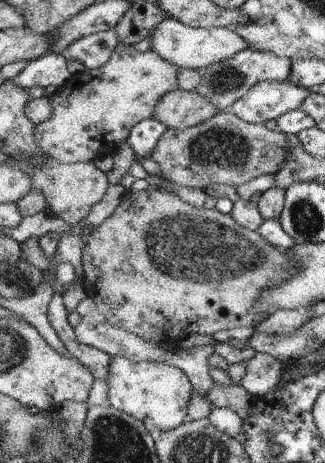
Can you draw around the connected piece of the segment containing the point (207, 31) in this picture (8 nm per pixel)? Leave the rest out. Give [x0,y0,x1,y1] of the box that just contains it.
[151,18,249,70]

